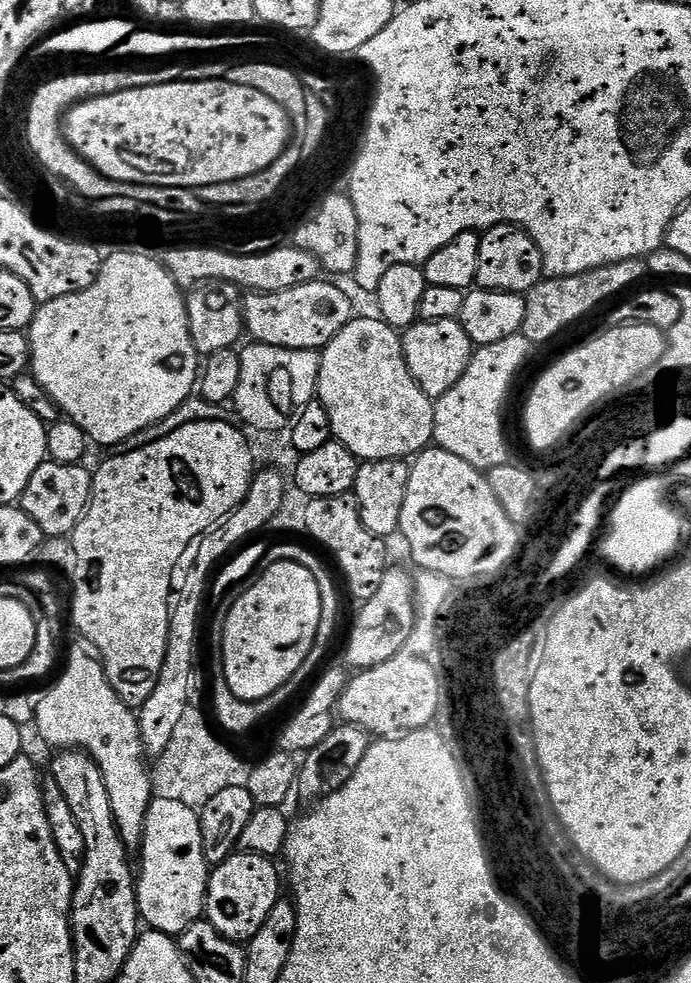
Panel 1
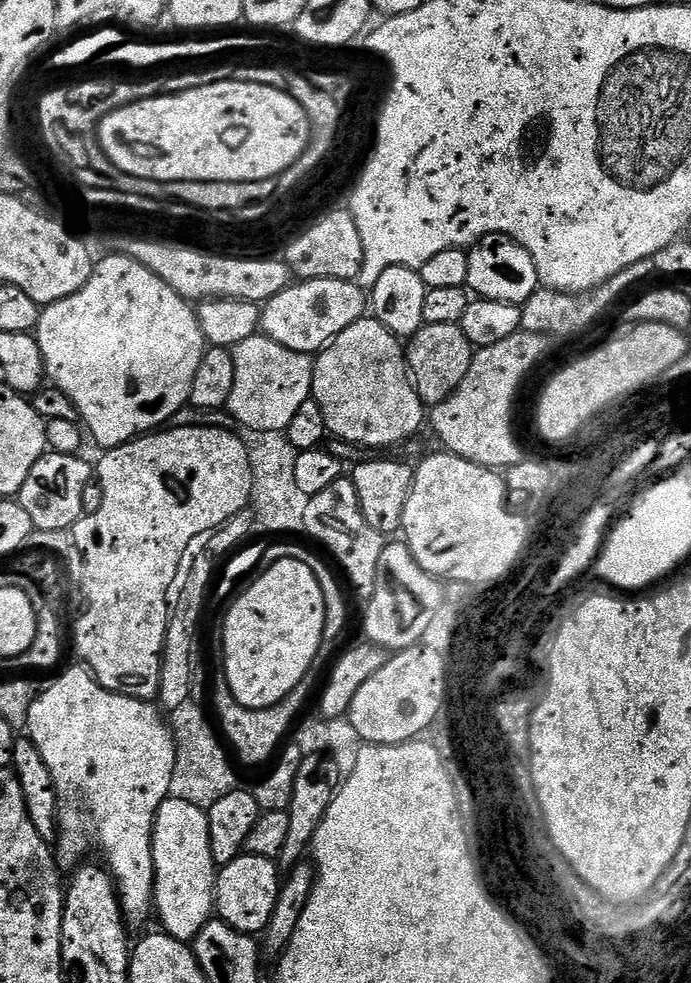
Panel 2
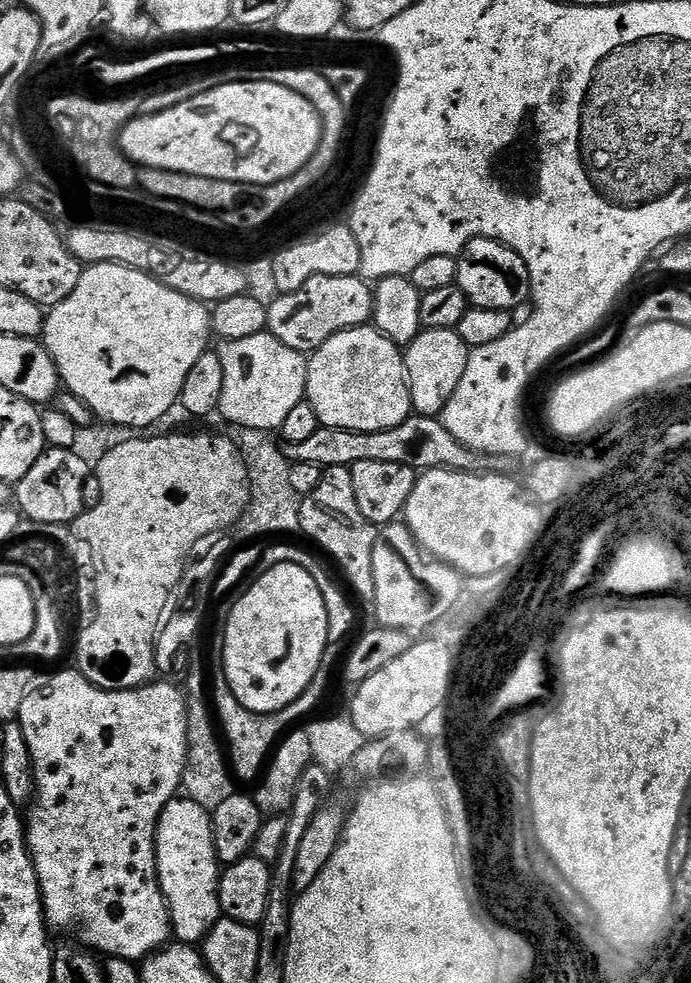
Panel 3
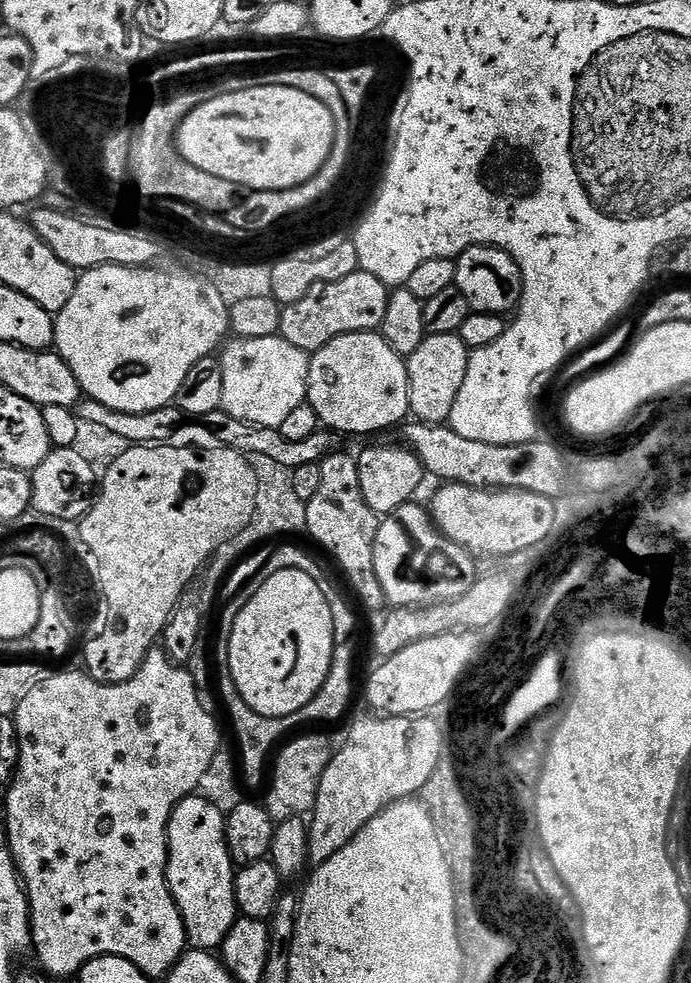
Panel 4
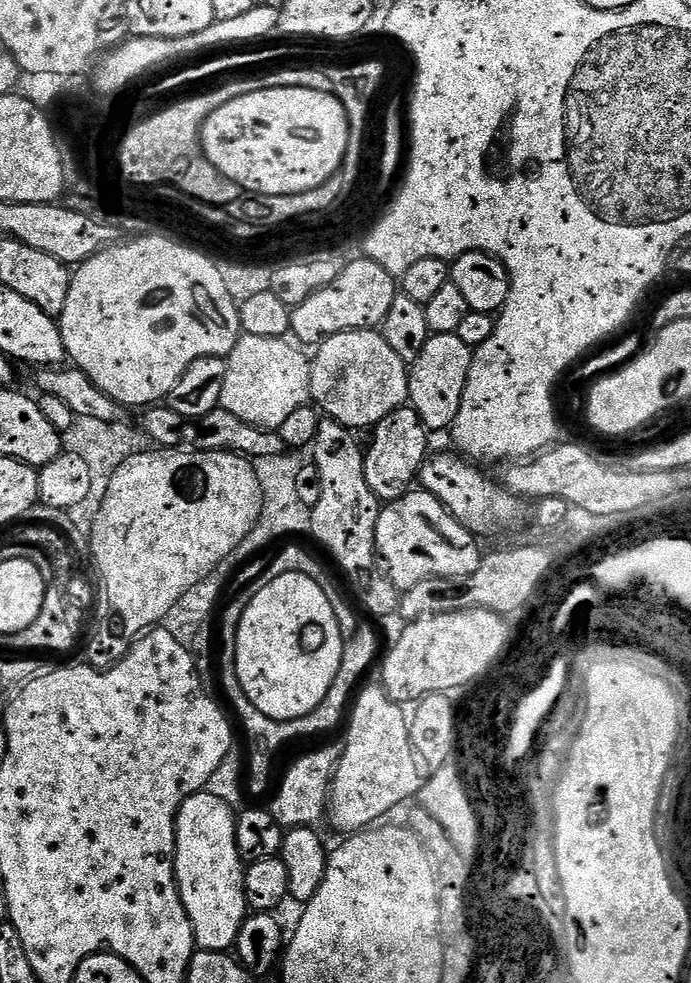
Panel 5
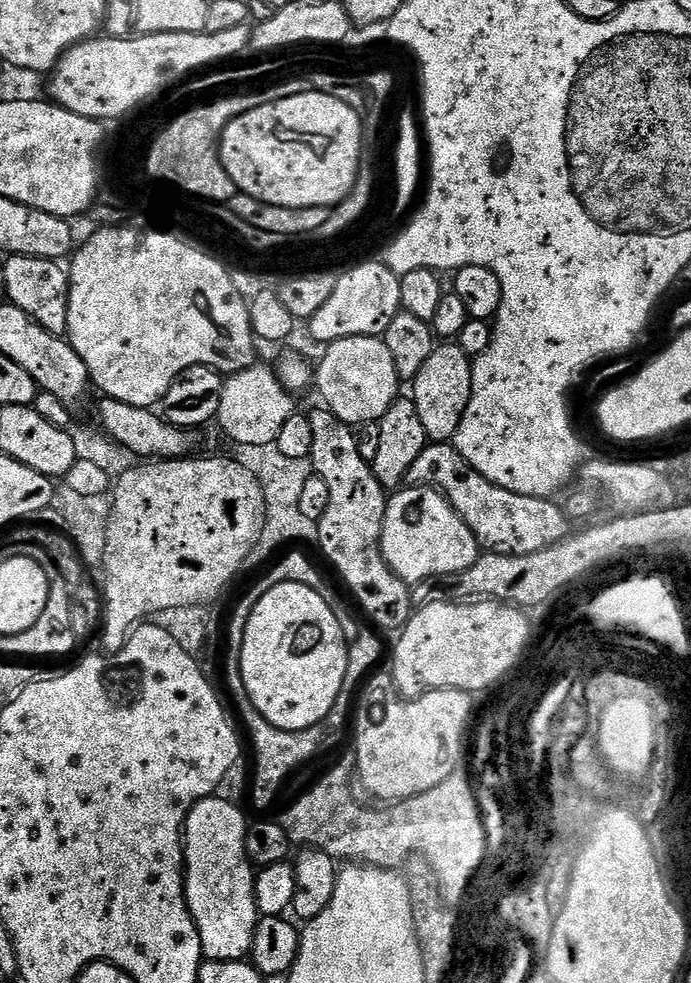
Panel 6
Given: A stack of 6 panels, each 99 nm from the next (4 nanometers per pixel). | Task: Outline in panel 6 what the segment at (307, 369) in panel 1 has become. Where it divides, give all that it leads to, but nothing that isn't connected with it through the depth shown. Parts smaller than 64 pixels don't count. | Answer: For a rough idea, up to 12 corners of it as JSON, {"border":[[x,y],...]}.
{"border":[[253,362],[224,381],[215,423],[233,445],[275,444],[294,411]]}

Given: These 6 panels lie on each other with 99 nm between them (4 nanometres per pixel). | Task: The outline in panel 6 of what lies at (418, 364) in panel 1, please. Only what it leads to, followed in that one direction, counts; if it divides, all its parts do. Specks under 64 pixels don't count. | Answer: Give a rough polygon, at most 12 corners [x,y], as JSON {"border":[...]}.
{"border":[[441,343],[410,388],[429,441],[451,441],[472,397],[472,360]]}

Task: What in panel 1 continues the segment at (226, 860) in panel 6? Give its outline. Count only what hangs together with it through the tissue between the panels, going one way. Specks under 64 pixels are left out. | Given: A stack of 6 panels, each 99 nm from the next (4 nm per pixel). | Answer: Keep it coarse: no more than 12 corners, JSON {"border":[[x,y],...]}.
{"border":[[153,799],[140,919],[179,937],[206,912],[199,811]]}

